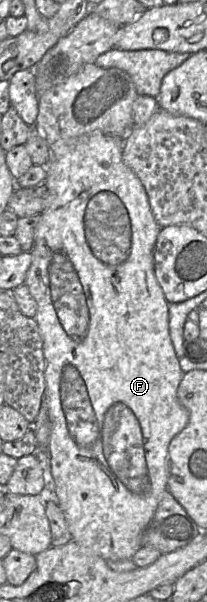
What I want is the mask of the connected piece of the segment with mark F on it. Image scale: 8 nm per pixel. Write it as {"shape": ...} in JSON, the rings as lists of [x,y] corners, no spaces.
{"shape":[[[99,130],[76,140],[54,144],[44,181],[49,195],[48,206],[40,214],[35,228],[32,262],[24,284],[37,303],[35,320],[43,342],[45,358],[45,398],[49,407],[50,490],[64,514],[72,541],[105,561],[131,560],[142,547],[142,537],[151,523],[158,504],[167,489],[167,455],[172,439],[189,423],[190,413],[177,397],[183,376],[169,333],[169,303],[154,272],[154,249],[161,227],[157,224],[146,190],[137,175],[122,159],[124,139]]]}

